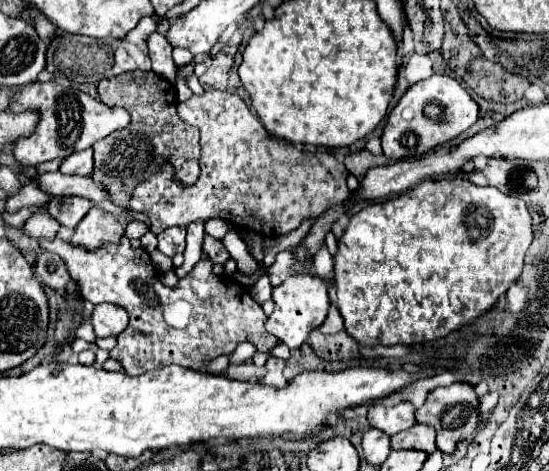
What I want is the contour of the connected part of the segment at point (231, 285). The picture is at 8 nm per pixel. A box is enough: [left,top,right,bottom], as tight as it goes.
[39,237,277,375]

